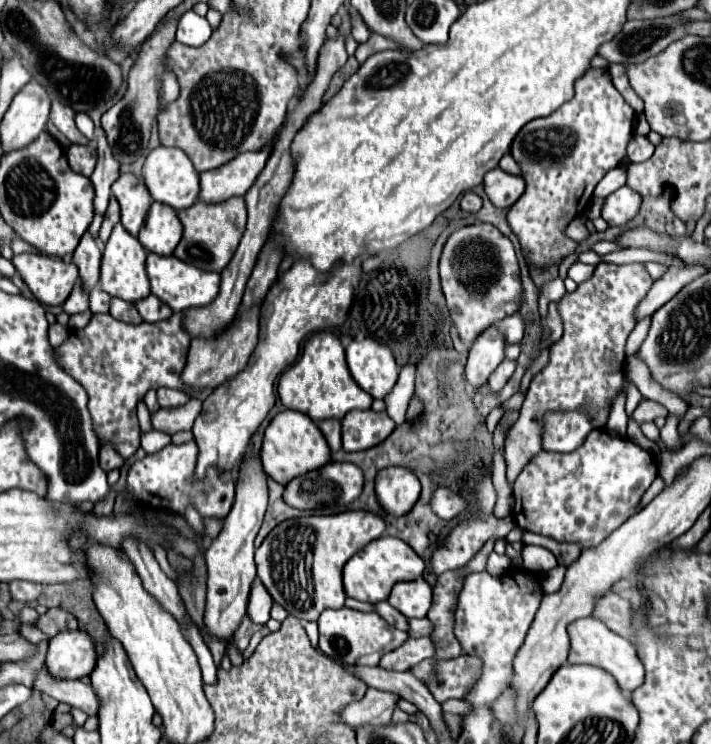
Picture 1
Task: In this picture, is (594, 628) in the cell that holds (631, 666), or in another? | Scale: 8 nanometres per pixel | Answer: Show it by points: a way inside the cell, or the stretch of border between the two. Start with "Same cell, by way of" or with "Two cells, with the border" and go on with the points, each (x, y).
Same cell, by way of (621, 651)

